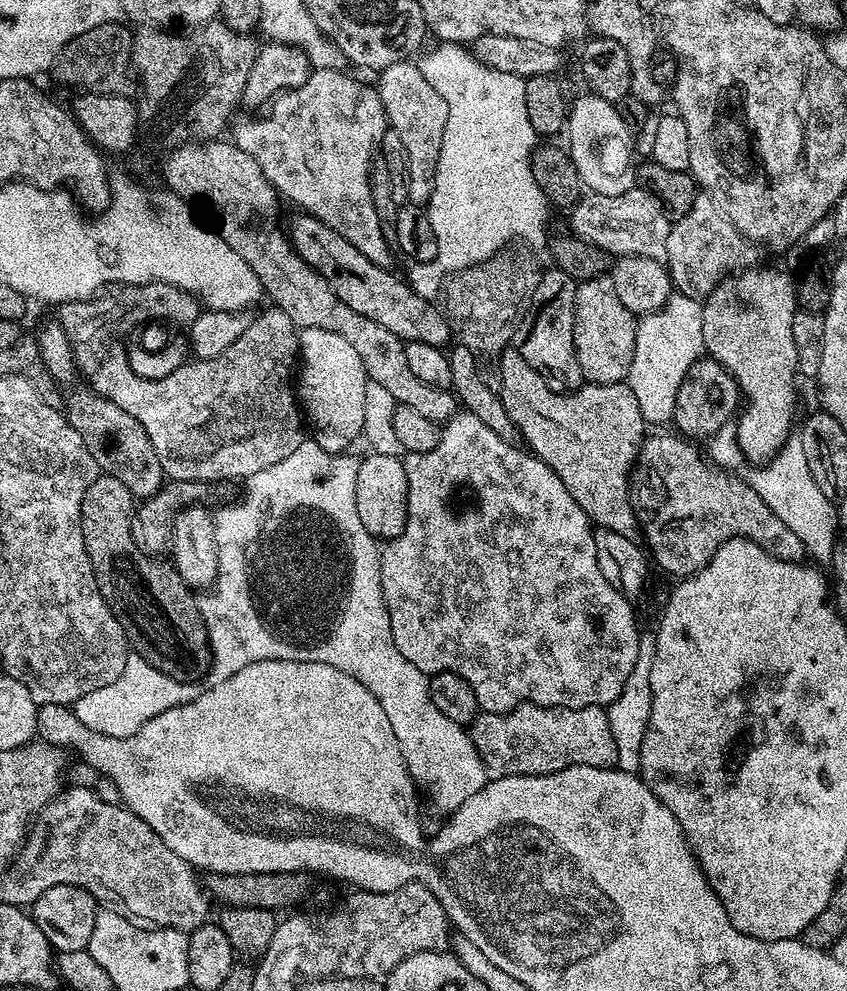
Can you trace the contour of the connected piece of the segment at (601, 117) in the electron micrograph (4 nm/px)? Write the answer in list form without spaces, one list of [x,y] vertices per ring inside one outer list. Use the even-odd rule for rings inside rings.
[[[583,93],[569,105],[566,121],[566,143],[569,156],[578,170],[581,183],[594,194],[617,197],[635,187],[634,138],[616,110],[615,103],[596,96]]]

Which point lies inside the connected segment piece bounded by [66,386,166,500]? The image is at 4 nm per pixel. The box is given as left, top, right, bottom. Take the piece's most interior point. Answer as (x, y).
(122, 449)

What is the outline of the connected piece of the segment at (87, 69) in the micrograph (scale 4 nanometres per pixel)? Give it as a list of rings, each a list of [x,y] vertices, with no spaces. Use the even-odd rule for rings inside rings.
[[[127,23],[103,24],[94,26],[94,30],[86,30],[86,34],[78,34],[67,46],[65,46],[50,69],[50,76],[53,76],[60,84],[68,88],[80,88],[84,92],[101,92],[102,94],[117,95],[128,84],[128,79],[133,79],[134,69],[132,66],[132,38],[133,29],[128,29]]]

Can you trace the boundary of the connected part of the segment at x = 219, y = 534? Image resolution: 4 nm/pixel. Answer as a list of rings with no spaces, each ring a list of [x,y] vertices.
[[[305,439],[303,444],[294,450],[294,454],[289,454],[287,458],[282,458],[282,462],[274,462],[274,466],[266,466],[266,470],[258,470],[258,474],[247,477],[244,488],[245,496],[241,504],[236,504],[233,508],[215,509],[214,519],[214,538],[218,546],[218,575],[214,590],[208,590],[199,597],[200,613],[204,619],[204,625],[208,631],[208,641],[212,647],[212,663],[210,665],[210,676],[213,681],[228,680],[238,670],[246,670],[254,662],[263,660],[293,660],[294,662],[322,662],[326,666],[334,666],[334,670],[342,670],[342,674],[350,674],[374,698],[378,698],[382,710],[386,710],[386,718],[390,718],[390,727],[394,729],[394,738],[404,755],[404,766],[408,770],[408,775],[414,781],[415,787],[421,793],[428,795],[428,800],[440,812],[451,814],[459,810],[462,802],[466,798],[478,794],[482,786],[488,783],[490,777],[484,768],[482,758],[474,746],[469,729],[458,722],[450,722],[450,718],[445,718],[438,709],[434,707],[434,702],[430,702],[428,693],[428,677],[425,672],[418,670],[414,662],[406,662],[394,646],[394,638],[390,630],[390,614],[386,610],[386,602],[382,594],[382,578],[380,577],[380,554],[381,545],[375,536],[369,534],[366,526],[362,526],[362,518],[358,518],[358,506],[354,502],[354,482],[358,482],[358,466],[360,460],[352,457],[352,454],[341,454],[338,452],[327,452],[318,446],[315,439]]]

